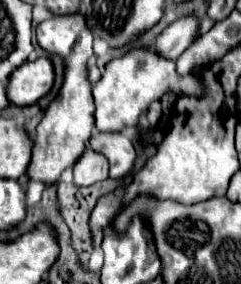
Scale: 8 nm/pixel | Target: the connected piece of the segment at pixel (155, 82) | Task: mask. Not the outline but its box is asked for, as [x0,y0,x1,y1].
[92,47,202,131]

